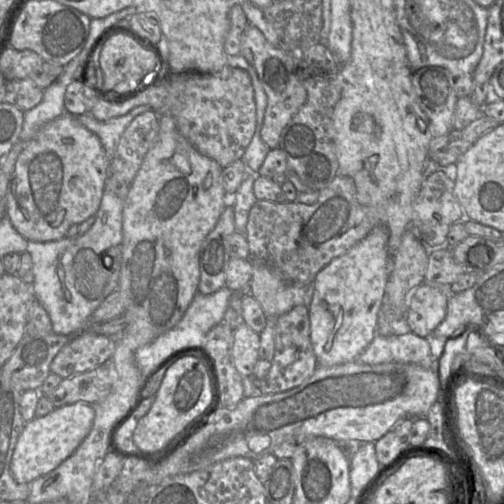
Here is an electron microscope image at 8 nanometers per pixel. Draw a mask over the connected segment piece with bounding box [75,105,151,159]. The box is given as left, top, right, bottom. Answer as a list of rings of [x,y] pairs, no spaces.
[[[140,105],[123,116],[114,117],[107,121],[99,121],[90,113],[81,114],[75,117],[77,117],[84,127],[99,137],[108,157],[111,159],[114,156],[120,138],[128,125],[136,116],[149,110],[151,110],[150,106]]]

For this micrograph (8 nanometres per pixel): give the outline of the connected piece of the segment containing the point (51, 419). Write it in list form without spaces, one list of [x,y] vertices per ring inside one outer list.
[[[76,402],[55,408],[42,417],[25,423],[13,451],[10,471],[18,483],[30,484],[36,478],[57,468],[82,443],[89,434],[95,417],[92,404]]]

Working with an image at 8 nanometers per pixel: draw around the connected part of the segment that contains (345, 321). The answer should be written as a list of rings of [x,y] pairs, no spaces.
[[[383,224],[375,226],[345,254],[331,260],[315,276],[314,294],[309,306],[310,339],[318,365],[334,366],[357,360],[377,334],[378,314],[391,269],[388,251],[389,231]]]

